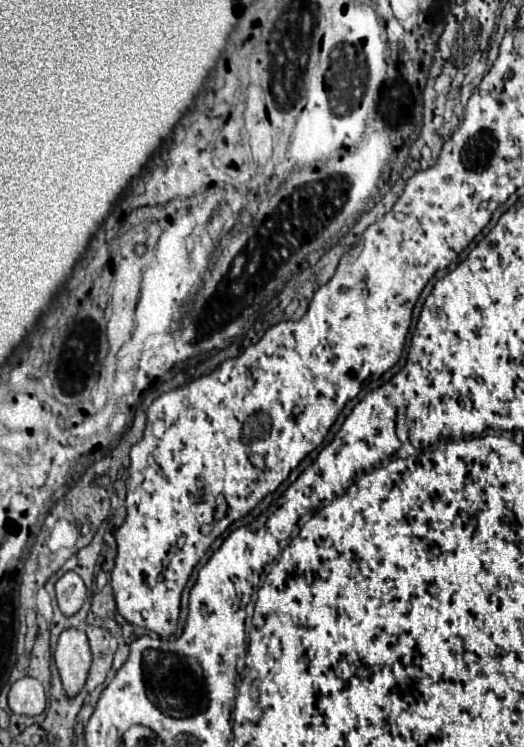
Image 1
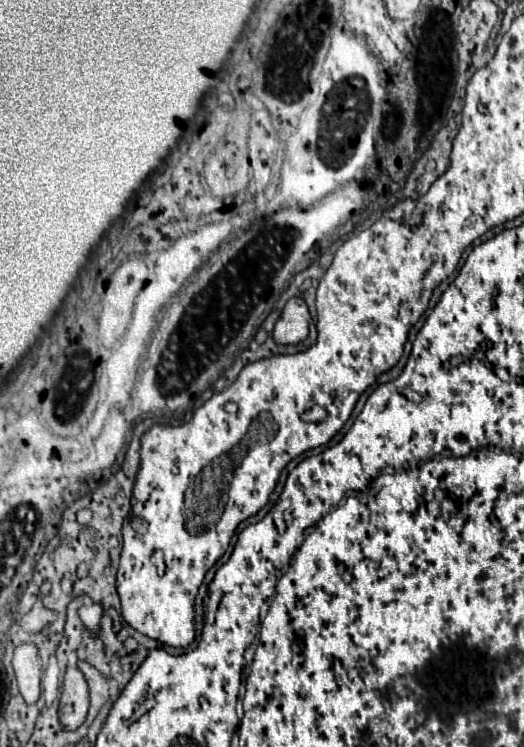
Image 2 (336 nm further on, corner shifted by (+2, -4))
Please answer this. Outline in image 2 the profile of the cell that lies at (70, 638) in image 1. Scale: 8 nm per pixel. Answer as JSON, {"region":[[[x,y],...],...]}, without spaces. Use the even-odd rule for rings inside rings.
{"region":[[[68,667],[60,697],[60,723],[64,729],[74,731],[78,729],[88,713],[88,683],[84,675],[76,667]]]}

